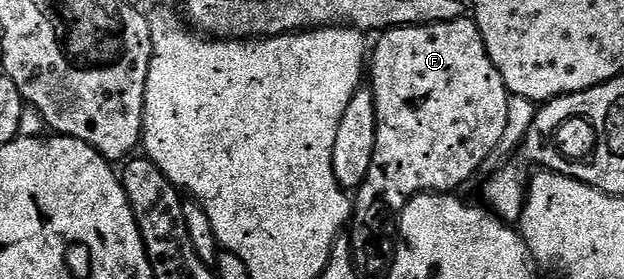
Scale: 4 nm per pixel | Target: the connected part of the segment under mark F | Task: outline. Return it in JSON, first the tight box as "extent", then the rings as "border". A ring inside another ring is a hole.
{"extent":[351,16,511,257],"border":[[[468,16],[461,17],[457,21],[452,21],[451,23],[435,23],[434,25],[404,25],[402,29],[387,29],[384,30],[380,34],[381,37],[377,41],[377,46],[372,46],[371,49],[371,60],[367,65],[367,81],[371,86],[373,91],[373,98],[375,99],[375,115],[377,116],[377,130],[375,131],[375,151],[373,152],[373,158],[371,159],[371,171],[367,171],[367,180],[361,184],[361,188],[356,190],[355,193],[355,208],[353,210],[353,215],[351,218],[352,228],[357,228],[357,245],[355,241],[355,249],[362,253],[363,256],[369,257],[373,253],[373,245],[381,245],[385,240],[388,239],[389,236],[394,236],[395,226],[398,224],[399,218],[401,216],[401,212],[405,210],[405,205],[409,202],[412,197],[418,197],[421,193],[453,193],[457,191],[457,188],[460,185],[465,185],[469,180],[472,179],[473,176],[476,175],[477,172],[481,169],[481,164],[484,163],[485,160],[488,159],[489,156],[492,155],[493,152],[496,151],[497,148],[501,145],[501,140],[505,137],[505,132],[508,131],[509,125],[511,125],[511,119],[507,115],[507,103],[509,102],[509,98],[511,96],[509,92],[509,88],[503,83],[503,75],[499,75],[499,71],[493,66],[491,63],[491,59],[487,55],[487,47],[483,43],[483,35],[479,31],[479,27],[477,26],[477,22],[470,19]]]}

